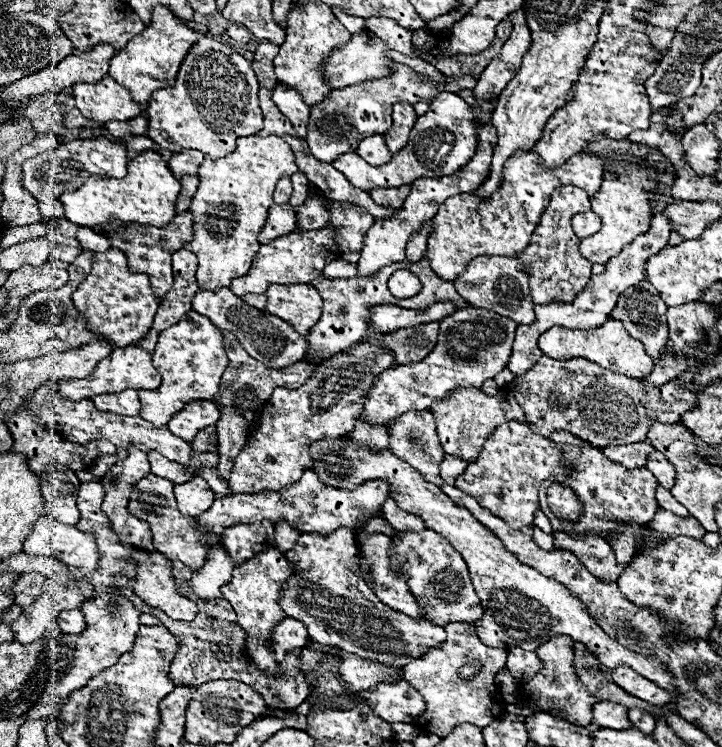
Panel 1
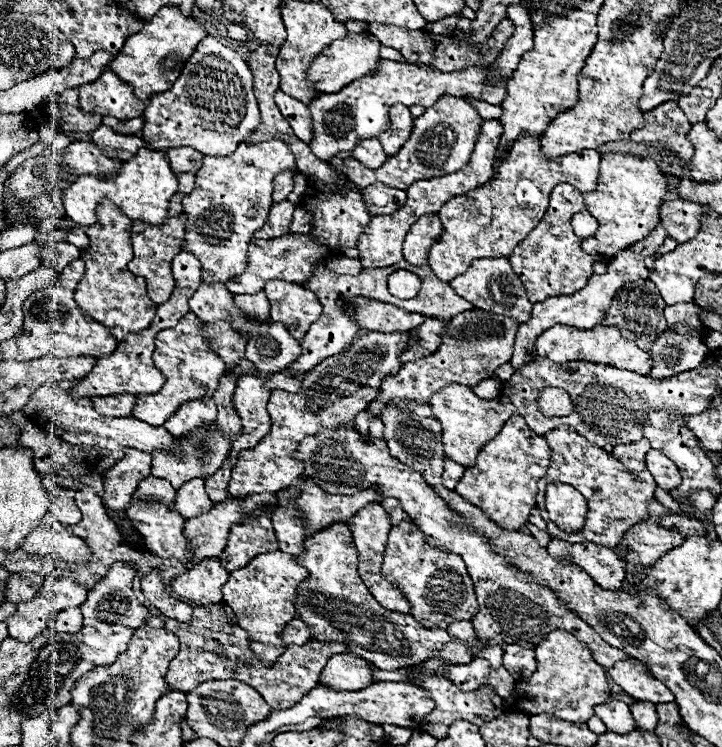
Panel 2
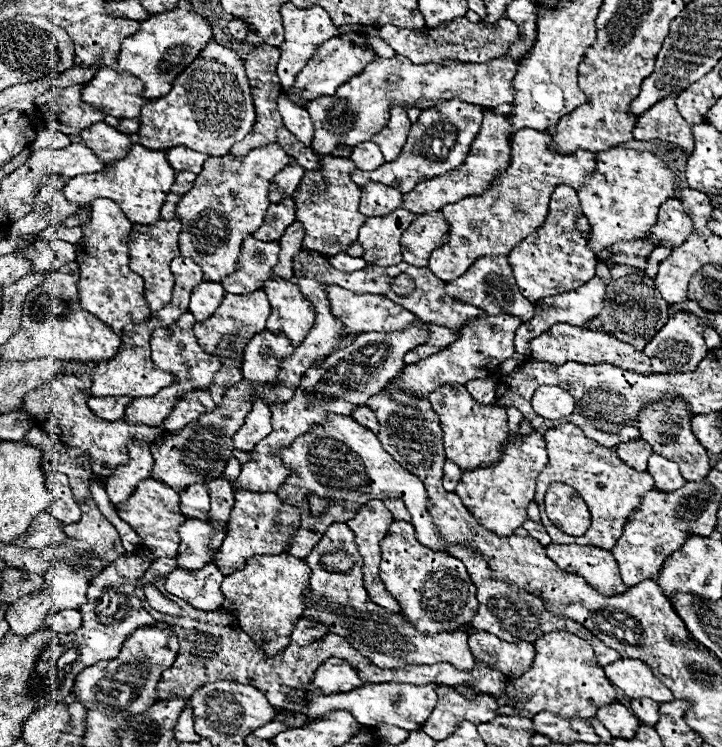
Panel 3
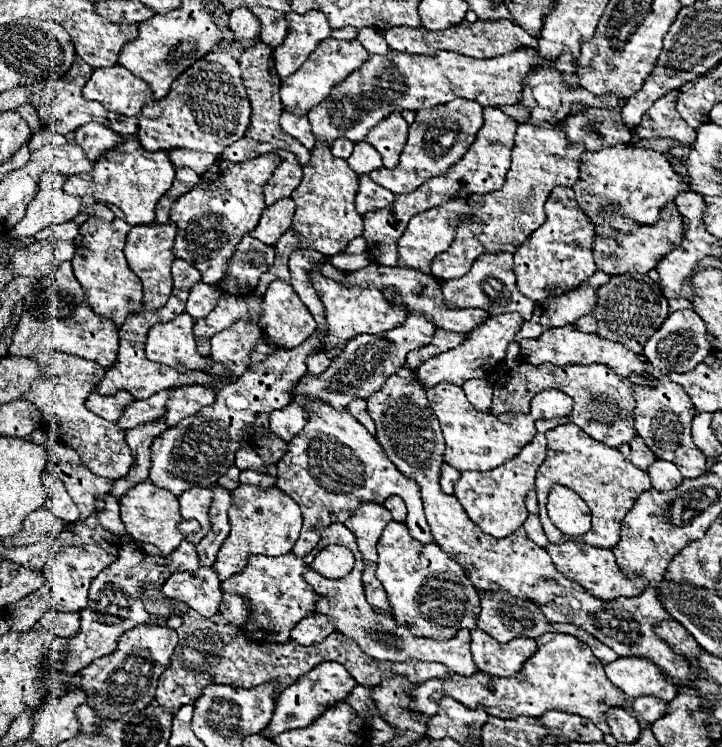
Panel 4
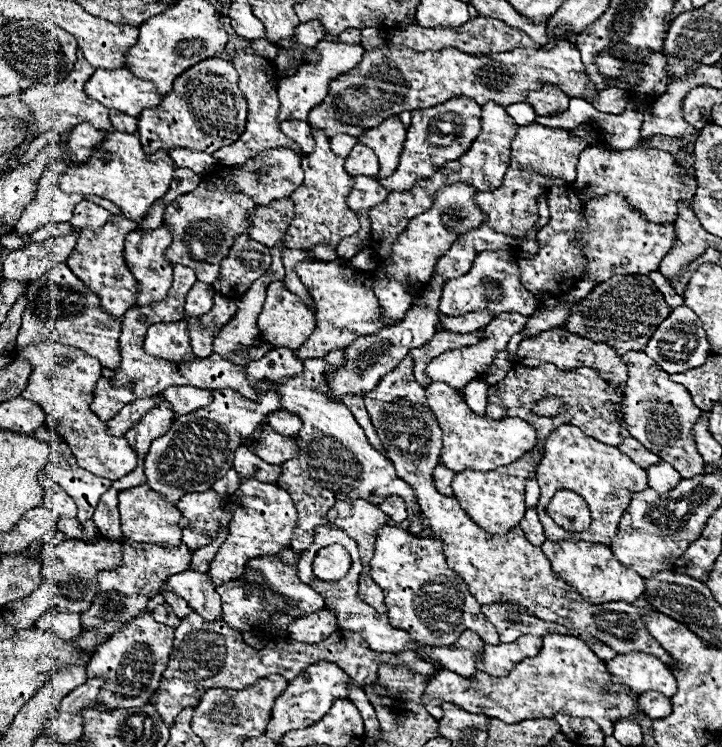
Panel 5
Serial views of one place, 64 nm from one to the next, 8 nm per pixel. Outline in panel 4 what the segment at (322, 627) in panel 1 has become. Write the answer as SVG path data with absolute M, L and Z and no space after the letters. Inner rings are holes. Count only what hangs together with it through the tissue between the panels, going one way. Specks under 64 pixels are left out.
M338 522L330 524L322 532L318 546L310 554L304 556L304 562L310 566L314 562L314 558L318 556L318 552L324 550L326 546L330 546L330 544L346 546L348 550L354 552L354 556L356 556L354 570L348 576L338 578L338 580L330 580L330 578L320 576L318 572L308 570L308 572L304 572L304 580L314 588L316 596L322 598L322 600L316 602L316 612L328 614L328 620L334 624L336 632L342 632L344 636L350 636L350 640L354 640L358 646L362 646L362 652L366 652L368 656L372 656L378 662L406 662L406 660L440 662L440 664L446 664L452 672L462 674L462 676L472 676L478 670L476 664L472 662L472 654L470 654L470 630L462 628L454 638L444 640L444 642L420 638L420 636L414 636L410 632L410 628L396 624L396 620L390 612L382 612L380 608L374 608L366 602L364 586L362 586L362 568L364 568L362 556L358 552L354 534L344 524L338 524Z

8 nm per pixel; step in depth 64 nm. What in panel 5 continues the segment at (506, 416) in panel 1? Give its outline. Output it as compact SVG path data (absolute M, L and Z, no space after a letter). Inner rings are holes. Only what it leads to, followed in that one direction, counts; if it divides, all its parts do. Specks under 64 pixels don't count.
M430 384L426 388L426 398L428 398L430 410L434 412L444 432L440 464L454 472L464 472L464 470L488 472L488 470L500 468L502 464L510 464L516 458L520 458L537 442L536 431L524 420L518 417L492 420L486 416L478 416L468 408L466 400L458 394L458 390L450 388L448 384Z

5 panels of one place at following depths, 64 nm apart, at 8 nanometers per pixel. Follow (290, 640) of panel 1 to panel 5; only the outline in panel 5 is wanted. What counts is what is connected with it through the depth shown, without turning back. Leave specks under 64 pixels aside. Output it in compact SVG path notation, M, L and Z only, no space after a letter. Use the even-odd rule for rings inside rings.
M320 610L314 612L310 616L298 618L296 622L292 622L288 626L288 638L296 640L296 642L304 642L304 644L318 644L322 640L326 640L326 636L330 636L330 632L336 632L336 618L332 612L328 610Z

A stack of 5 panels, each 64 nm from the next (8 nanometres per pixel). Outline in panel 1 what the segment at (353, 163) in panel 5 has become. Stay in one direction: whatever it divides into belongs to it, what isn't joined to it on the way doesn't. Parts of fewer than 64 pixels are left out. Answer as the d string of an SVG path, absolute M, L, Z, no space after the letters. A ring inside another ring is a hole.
M370 136L370 138L364 138L356 150L358 156L362 156L368 164L372 166L382 166L390 160L390 150L386 148L386 142L384 142L384 136Z

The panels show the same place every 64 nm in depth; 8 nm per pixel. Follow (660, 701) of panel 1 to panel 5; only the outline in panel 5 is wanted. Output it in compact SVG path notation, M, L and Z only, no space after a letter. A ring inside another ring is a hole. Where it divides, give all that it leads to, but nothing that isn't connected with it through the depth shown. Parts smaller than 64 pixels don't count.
M640 652L618 654L616 658L606 662L606 668L616 680L626 684L634 694L656 690L672 698L676 692L676 680L672 672L650 654Z

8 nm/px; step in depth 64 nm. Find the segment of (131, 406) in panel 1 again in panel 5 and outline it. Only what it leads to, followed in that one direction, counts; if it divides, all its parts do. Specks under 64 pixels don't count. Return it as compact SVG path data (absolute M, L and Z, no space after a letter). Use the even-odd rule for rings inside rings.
M104 378L104 380L98 380L98 384L96 384L94 400L92 400L90 408L92 408L92 412L94 412L100 420L108 422L108 420L112 420L126 404L130 404L130 402L134 402L134 400L136 400L136 398L134 398L134 394L130 392L130 386L110 388L108 378Z

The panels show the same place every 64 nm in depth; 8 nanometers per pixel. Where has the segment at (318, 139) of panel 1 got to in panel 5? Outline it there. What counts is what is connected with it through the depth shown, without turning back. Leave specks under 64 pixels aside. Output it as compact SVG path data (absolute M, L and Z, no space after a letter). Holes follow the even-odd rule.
M560 40L552 50L516 48L514 52L502 52L498 56L470 56L456 48L414 52L384 44L382 48L364 52L362 64L330 82L328 96L310 110L308 122L312 128L326 132L328 138L336 134L358 138L394 114L444 104L454 96L474 98L480 106L490 100L500 106L526 102L528 92L544 82L560 86L572 98L598 96L584 74L580 52L568 40Z

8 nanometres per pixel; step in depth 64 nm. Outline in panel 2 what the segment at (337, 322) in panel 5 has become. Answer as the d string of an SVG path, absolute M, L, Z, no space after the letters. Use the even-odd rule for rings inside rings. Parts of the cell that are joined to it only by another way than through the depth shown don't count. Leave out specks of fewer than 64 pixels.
M356 298L354 300L358 314L354 314L358 326L362 330L376 330L376 332L406 332L412 328L418 328L426 320L422 314L406 312L398 306L368 300L368 298Z

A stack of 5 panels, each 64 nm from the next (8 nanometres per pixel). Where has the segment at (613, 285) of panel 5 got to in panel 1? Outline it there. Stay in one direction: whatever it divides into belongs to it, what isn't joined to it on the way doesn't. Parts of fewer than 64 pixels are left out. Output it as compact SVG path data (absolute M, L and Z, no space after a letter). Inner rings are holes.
M642 280L640 284L636 284L634 288L628 288L616 302L616 308L610 312L610 318L614 320L622 320L624 328L630 336L634 336L636 340L640 340L644 344L646 354L656 362L658 358L662 358L664 352L668 352L666 344L668 344L668 324L666 324L666 304L662 302L662 298L658 296L658 290Z

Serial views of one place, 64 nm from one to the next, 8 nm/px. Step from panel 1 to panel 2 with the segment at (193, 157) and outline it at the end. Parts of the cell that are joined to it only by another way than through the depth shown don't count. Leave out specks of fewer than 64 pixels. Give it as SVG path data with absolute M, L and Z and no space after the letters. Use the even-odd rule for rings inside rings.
M170 148L166 154L170 158L170 168L174 174L182 174L182 172L196 174L204 158L204 154L196 152L194 148Z

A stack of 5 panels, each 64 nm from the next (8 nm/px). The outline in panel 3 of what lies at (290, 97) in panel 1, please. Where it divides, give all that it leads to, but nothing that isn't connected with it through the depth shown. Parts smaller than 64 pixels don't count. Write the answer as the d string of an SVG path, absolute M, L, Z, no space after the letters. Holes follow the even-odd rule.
M284 94L278 96L278 110L282 114L284 126L306 146L312 144L312 120L310 114L306 112L306 108L294 104L290 98L286 98Z

